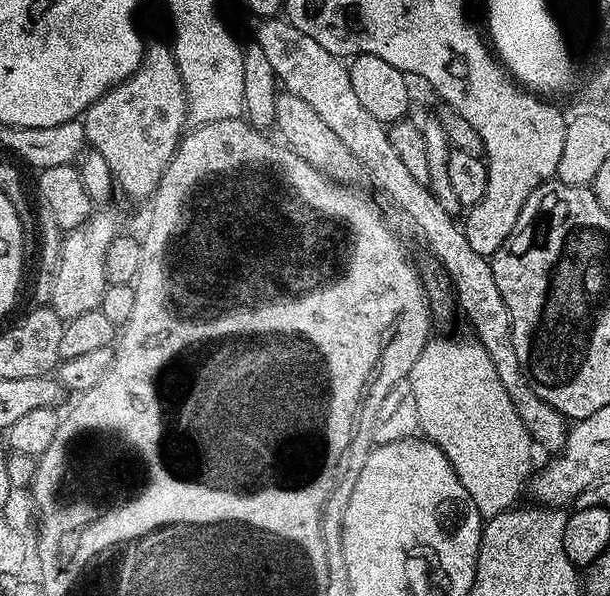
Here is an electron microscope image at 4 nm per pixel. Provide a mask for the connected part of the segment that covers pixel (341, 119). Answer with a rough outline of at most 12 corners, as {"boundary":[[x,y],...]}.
{"boundary":[[288,19],[252,39],[421,231],[534,445],[567,421],[519,366],[492,263],[411,178],[348,67]]}

